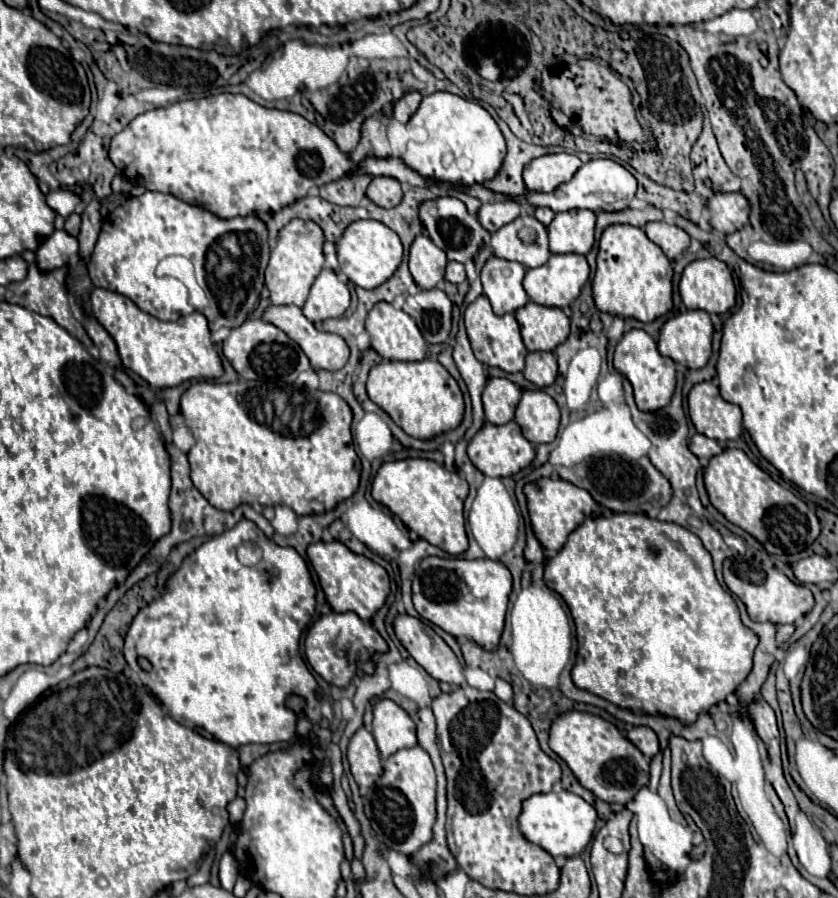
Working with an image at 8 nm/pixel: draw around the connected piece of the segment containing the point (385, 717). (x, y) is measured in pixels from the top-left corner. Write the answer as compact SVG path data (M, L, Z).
M382 698L374 704L372 726L372 734L382 760L386 760L402 748L412 748L418 744L414 720L408 716L404 708L400 708L396 702L388 698Z

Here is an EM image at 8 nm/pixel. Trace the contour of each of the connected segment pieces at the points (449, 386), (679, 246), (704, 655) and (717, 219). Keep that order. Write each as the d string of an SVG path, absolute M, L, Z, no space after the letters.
M434 358L418 362L382 360L370 370L366 388L372 402L376 402L406 434L420 440L428 440L440 432L456 428L464 414L464 400L458 382Z
M648 222L644 226L644 232L656 246L662 248L662 252L670 260L684 254L690 246L690 236L682 228L666 224L666 222Z
M628 512L588 516L568 536L566 544L558 550L558 554L548 558L548 562L544 566L544 582L550 590L558 592L564 598L564 602L568 604L570 614L574 618L574 624L576 624L578 650L576 650L576 664L572 668L574 684L582 690L588 690L600 698L614 702L620 708L640 710L646 714L676 716L684 724L692 724L700 712L710 710L710 706L726 700L726 696L732 694L736 690L736 686L740 686L740 682L748 676L748 670L752 670L752 654L756 650L756 634L752 634L752 630L742 624L734 598L716 580L712 556L704 550L700 538L696 534L692 534L690 530L676 526L674 522L660 522L660 520L648 518L646 514L628 514Z
M716 192L710 200L708 200L708 210L712 214L710 218L710 226L712 228L730 228L730 224L738 230L742 226L748 224L748 200L740 194L722 194Z

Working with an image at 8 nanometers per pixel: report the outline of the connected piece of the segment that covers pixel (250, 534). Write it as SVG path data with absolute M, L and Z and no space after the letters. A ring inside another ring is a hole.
M240 520L234 528L222 532L222 534L216 534L212 536L210 540L206 540L204 544L200 544L192 554L188 554L182 562L182 566L168 578L166 586L164 586L164 592L154 598L148 606L144 606L132 620L130 628L128 628L128 634L126 634L126 644L124 644L124 658L126 662L132 666L132 670L140 676L142 684L148 686L152 690L152 694L158 698L158 702L162 704L162 708L180 724L188 726L188 728L200 728L208 734L212 734L216 740L228 744L228 746L246 746L246 744L274 744L274 742L284 742L284 740L290 740L292 734L296 734L296 714L286 706L286 698L290 694L294 696L300 696L304 698L306 702L306 714L308 718L312 720L312 724L318 726L322 714L320 714L320 706L322 702L316 698L316 678L310 674L308 666L304 664L302 656L300 656L300 636L304 632L304 628L308 626L312 614L314 614L314 604L316 604L316 588L312 584L312 578L310 578L310 572L306 568L306 562L300 558L300 554L290 548L290 546L278 546L274 540L270 540L268 536L264 536L264 532L250 520ZM252 540L254 544L258 544L262 548L262 560L250 568L250 566L242 566L236 558L236 548L242 544L242 542L248 542ZM138 656L144 656L150 660L152 664L152 670L150 672L144 672L140 666L138 666Z

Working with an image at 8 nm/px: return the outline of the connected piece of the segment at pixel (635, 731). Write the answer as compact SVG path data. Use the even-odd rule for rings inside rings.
M636 726L636 728L632 728L632 730L628 732L628 738L630 738L630 742L632 742L636 748L640 748L640 752L642 752L644 756L648 756L648 758L656 756L658 750L660 750L660 746L658 746L658 736L656 736L654 730L648 728L648 726Z

